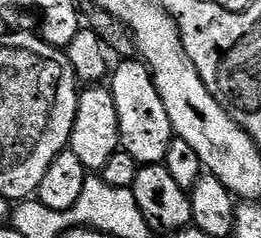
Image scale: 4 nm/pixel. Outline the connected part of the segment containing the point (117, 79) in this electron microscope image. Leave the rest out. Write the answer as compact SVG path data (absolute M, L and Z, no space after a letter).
M121 59L116 63L118 65L115 65L111 73L111 88L115 99L115 111L119 111L121 149L134 157L138 166L160 165L164 162L167 147L175 136L171 119L167 119L167 107L163 107L163 99L159 99L153 75L144 61Z

